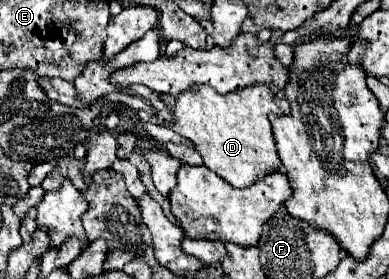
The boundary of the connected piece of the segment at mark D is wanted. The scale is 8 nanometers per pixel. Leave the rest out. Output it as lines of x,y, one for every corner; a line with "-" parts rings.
265,85
245,87
227,95
221,95
211,87
199,87
177,95
177,105
173,109
175,125
171,125
171,129
197,145
205,167
241,189
251,187
257,179
263,179
269,173
281,171
281,161
271,133
271,113
283,115
273,93

